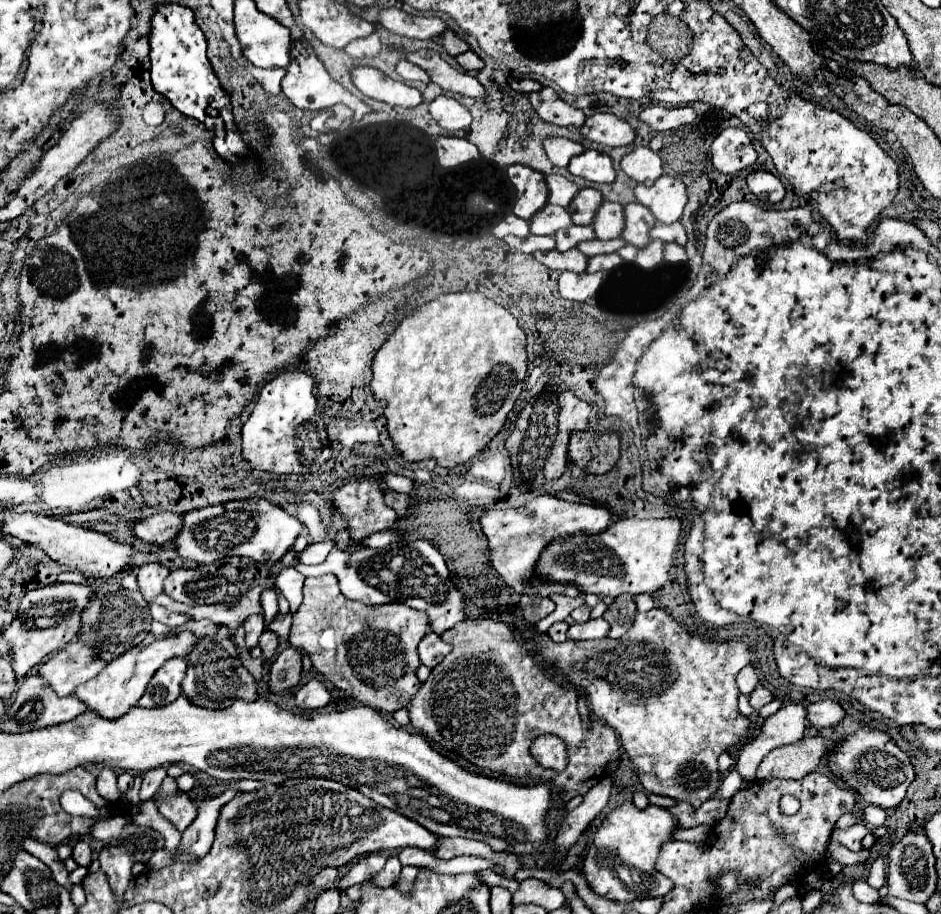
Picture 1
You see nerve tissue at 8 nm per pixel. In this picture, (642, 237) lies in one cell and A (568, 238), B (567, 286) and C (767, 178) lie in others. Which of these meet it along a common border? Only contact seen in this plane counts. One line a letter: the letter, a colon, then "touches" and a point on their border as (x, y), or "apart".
A: apart
B: apart
C: apart

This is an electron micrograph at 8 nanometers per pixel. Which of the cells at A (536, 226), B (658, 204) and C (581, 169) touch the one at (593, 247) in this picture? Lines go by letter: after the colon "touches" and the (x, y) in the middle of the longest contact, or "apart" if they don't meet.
A: apart
B: apart
C: apart

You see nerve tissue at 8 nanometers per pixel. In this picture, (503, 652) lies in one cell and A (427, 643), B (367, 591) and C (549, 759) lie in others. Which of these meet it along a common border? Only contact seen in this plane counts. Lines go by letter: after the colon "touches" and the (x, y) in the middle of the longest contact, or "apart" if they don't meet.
A: touches (447, 655)
B: touches (454, 626)
C: touches (541, 764)

